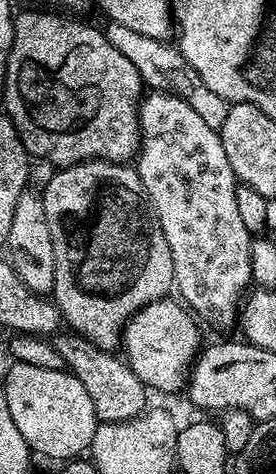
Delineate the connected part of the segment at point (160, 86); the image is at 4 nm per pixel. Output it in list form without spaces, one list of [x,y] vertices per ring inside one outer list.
[[[107,22],[105,26],[106,39],[112,45],[116,45],[116,49],[120,49],[120,53],[124,53],[124,57],[128,57],[128,61],[132,61],[132,65],[136,65],[143,84],[147,88],[164,91],[168,95],[175,95],[188,101],[188,105],[192,105],[192,109],[196,109],[196,113],[200,113],[200,117],[204,117],[204,122],[213,131],[221,132],[224,117],[228,117],[228,109],[231,104],[227,103],[224,97],[216,97],[216,93],[212,93],[212,89],[208,89],[208,85],[204,85],[204,81],[200,81],[200,73],[196,73],[196,69],[192,69],[192,65],[188,65],[188,61],[184,61],[177,46],[169,45],[161,39],[144,37],[144,33],[135,33],[133,29],[121,27],[118,23]]]

